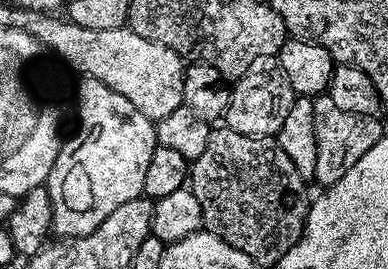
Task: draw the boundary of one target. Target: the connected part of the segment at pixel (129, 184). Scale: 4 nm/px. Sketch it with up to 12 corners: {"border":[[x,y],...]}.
{"border":[[81,82],[80,127],[46,183],[52,232],[141,197],[153,119]]}

